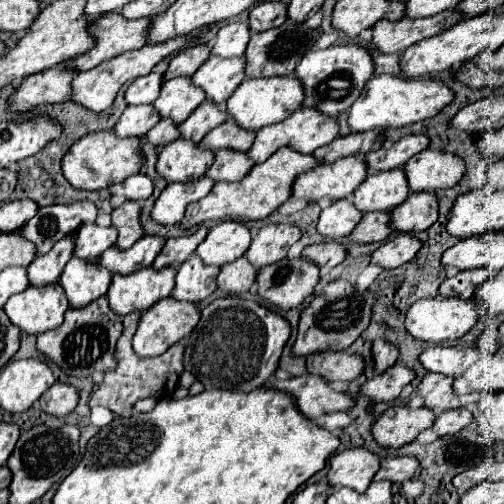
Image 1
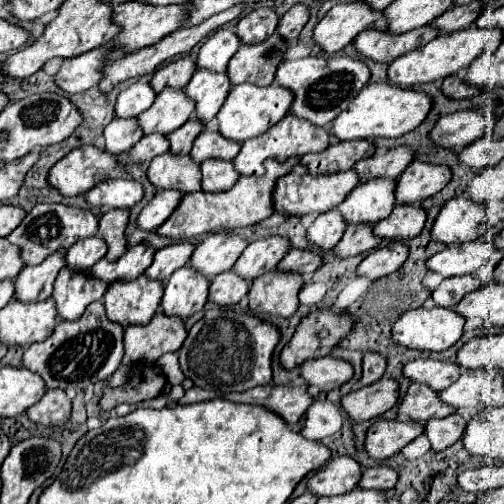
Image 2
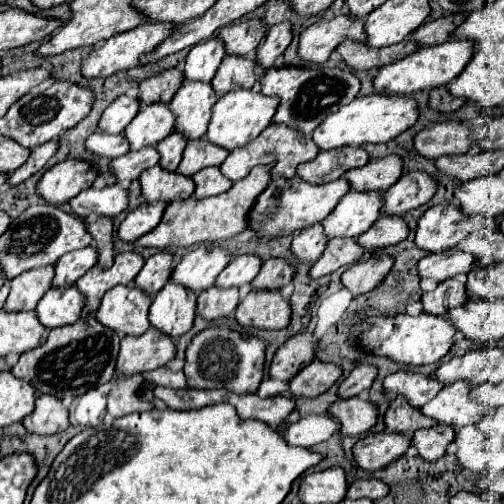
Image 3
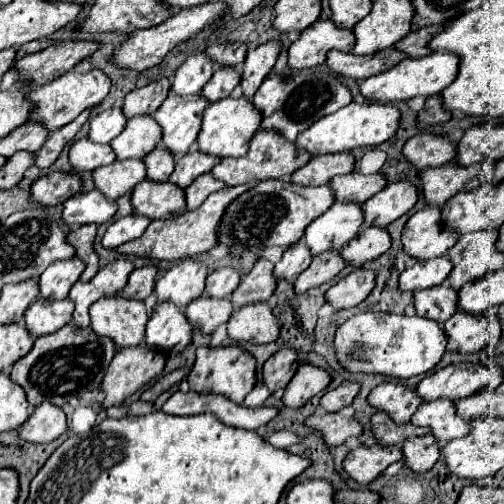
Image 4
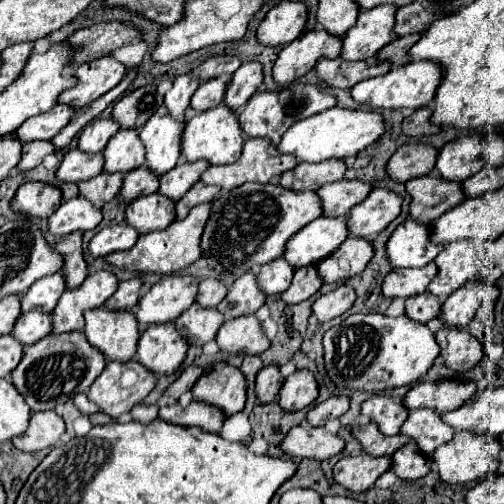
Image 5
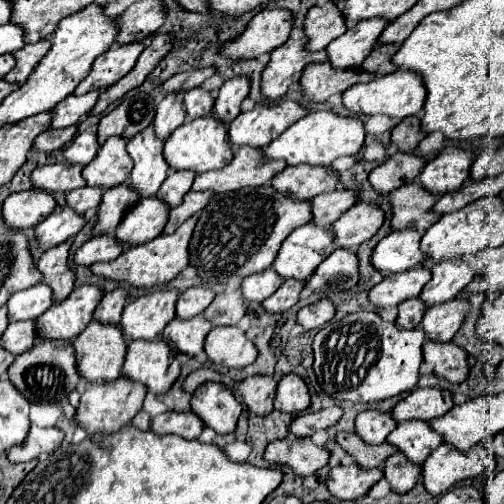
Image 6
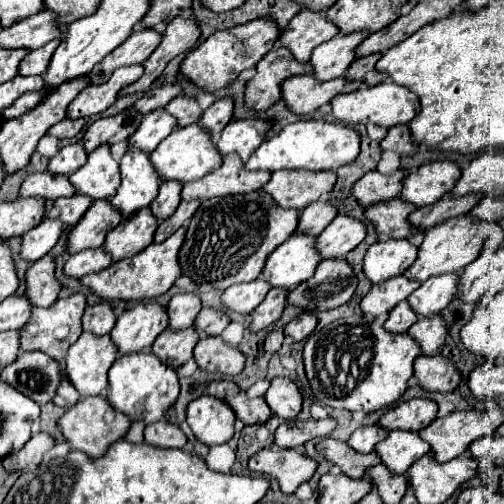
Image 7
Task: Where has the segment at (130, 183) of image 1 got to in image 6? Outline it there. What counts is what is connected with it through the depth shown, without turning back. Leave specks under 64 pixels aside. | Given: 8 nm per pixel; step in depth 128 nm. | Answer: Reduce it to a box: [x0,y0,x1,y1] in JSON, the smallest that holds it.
[34,206,84,250]

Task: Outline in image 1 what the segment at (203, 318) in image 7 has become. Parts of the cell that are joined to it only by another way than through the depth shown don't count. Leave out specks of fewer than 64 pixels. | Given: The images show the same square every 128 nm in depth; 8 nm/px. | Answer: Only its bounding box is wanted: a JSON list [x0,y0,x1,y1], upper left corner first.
[302,242,346,268]

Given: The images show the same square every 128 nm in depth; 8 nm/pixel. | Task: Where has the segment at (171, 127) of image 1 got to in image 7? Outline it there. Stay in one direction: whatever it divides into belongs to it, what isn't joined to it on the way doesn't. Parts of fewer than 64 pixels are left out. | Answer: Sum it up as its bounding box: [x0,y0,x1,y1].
[54,194,92,228]

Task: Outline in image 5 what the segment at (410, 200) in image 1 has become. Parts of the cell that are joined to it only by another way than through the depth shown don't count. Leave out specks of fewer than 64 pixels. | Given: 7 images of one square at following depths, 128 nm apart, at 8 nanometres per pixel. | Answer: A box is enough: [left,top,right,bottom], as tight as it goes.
[318,236,372,284]

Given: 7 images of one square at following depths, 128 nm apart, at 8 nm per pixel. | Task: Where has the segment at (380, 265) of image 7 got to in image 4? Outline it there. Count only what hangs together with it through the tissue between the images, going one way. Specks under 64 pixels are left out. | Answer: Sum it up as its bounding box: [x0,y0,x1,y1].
[402,206,458,260]

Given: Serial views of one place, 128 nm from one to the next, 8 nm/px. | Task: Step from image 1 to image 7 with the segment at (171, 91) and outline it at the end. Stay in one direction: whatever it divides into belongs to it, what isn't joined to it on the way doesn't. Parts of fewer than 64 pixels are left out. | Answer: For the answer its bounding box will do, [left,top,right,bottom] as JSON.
[70,144,120,200]

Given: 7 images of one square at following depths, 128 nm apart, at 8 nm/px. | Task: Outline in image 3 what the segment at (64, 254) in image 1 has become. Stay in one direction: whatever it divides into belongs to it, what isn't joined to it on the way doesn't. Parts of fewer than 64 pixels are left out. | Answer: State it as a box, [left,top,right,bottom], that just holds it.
[4,266,54,312]

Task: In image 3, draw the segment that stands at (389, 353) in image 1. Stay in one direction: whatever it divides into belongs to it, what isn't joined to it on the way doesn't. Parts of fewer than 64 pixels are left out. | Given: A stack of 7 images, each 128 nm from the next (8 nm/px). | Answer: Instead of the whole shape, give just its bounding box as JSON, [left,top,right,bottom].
[338,364,376,398]

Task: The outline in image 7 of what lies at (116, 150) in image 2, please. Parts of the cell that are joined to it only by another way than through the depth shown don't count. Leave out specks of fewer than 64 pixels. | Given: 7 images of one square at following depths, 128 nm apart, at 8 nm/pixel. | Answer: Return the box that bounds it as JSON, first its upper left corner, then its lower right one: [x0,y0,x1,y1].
[18,172,74,200]

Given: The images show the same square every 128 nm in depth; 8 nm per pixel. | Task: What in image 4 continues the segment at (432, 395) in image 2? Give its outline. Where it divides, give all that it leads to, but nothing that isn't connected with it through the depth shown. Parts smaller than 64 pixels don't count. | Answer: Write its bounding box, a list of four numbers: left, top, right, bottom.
[370,412,428,446]

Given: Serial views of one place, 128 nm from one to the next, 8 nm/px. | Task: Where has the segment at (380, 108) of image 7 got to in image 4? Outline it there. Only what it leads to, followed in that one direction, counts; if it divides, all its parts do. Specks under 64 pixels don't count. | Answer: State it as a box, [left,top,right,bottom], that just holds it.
[360,52,458,104]

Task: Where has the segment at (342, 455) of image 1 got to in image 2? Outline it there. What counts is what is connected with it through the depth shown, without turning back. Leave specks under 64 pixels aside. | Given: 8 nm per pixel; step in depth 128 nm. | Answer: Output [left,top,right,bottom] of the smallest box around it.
[308,456,360,498]

